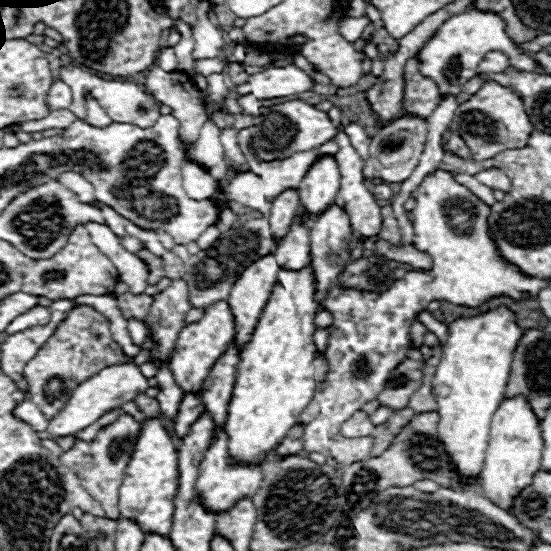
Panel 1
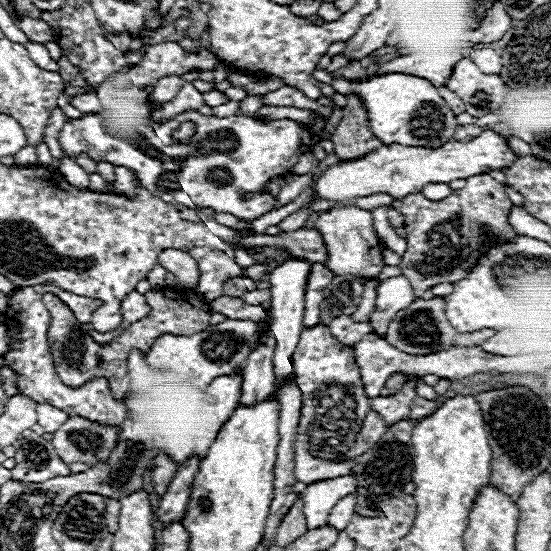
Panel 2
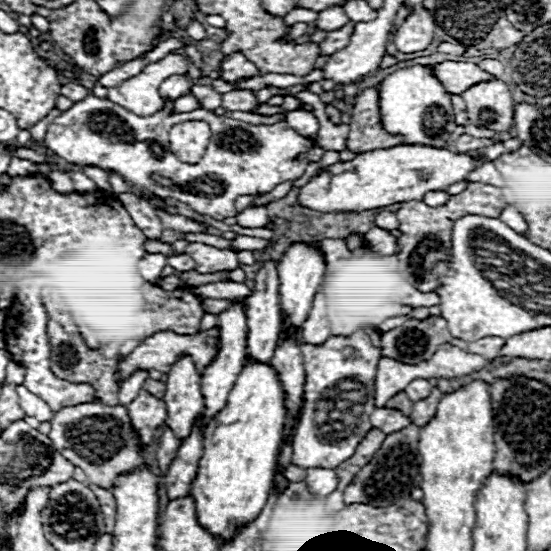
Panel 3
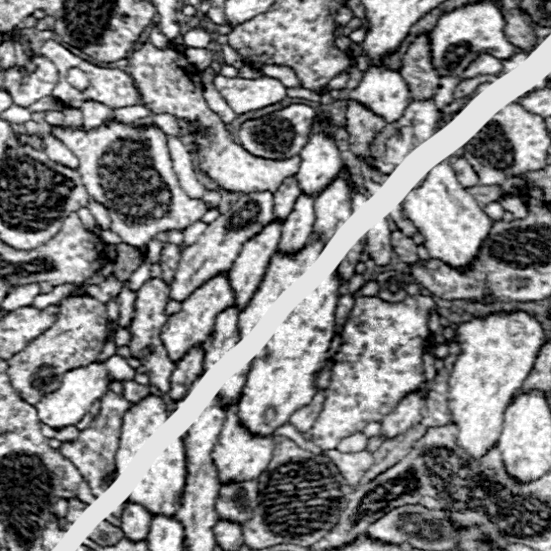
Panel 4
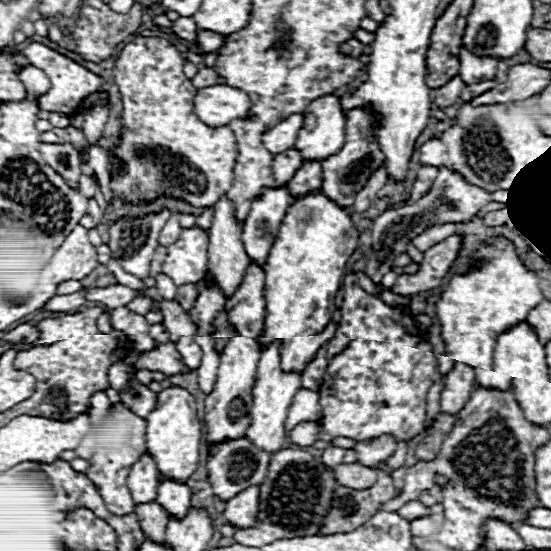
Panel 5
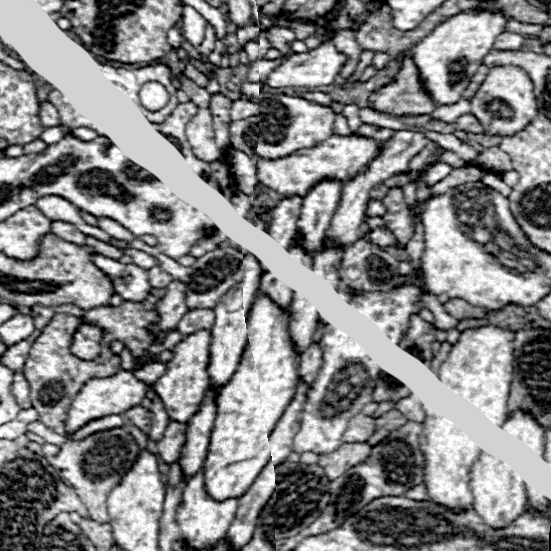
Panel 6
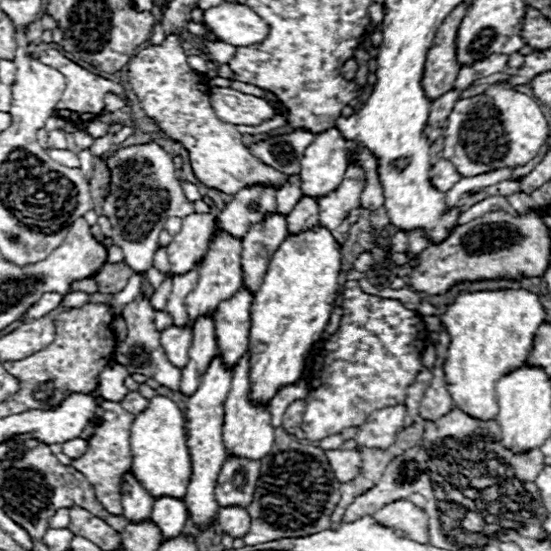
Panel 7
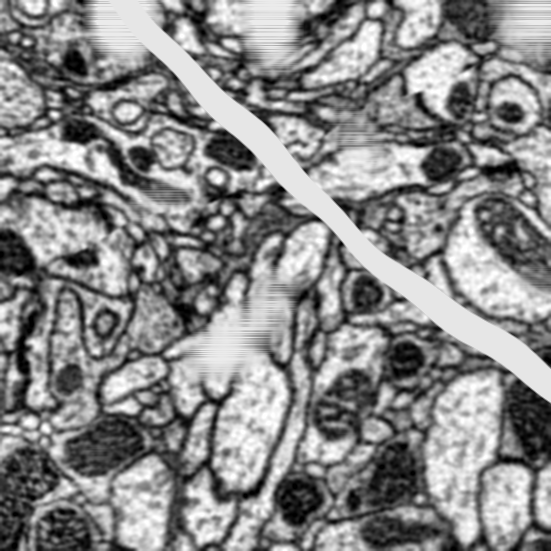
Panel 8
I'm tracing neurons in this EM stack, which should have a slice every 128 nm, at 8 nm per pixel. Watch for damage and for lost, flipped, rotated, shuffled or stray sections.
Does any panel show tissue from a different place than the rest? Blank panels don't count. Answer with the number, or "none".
none

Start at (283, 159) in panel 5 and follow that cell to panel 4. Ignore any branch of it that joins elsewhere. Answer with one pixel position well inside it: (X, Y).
(285, 198)

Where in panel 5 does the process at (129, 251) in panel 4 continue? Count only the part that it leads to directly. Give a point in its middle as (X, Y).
(102, 278)

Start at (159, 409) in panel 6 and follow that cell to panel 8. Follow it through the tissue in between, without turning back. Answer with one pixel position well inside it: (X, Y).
(158, 416)

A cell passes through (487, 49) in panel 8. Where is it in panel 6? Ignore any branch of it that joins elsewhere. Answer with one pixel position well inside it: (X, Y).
(519, 28)

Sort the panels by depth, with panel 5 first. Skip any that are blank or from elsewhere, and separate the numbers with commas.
5, 7, 4, 1, 6, 8, 3, 2

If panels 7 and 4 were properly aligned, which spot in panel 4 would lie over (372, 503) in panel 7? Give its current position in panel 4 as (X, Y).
(378, 507)

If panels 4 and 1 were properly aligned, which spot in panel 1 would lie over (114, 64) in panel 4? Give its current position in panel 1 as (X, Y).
(122, 80)

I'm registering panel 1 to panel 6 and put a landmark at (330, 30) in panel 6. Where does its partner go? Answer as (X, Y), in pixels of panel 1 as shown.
(326, 36)

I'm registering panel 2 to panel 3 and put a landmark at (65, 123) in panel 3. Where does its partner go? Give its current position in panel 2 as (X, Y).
(69, 130)

